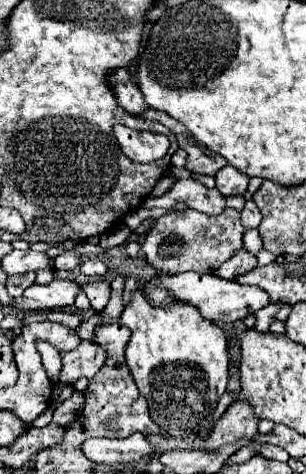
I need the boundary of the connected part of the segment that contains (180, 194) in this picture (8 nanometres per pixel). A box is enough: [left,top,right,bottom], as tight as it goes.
[145,180,227,216]

